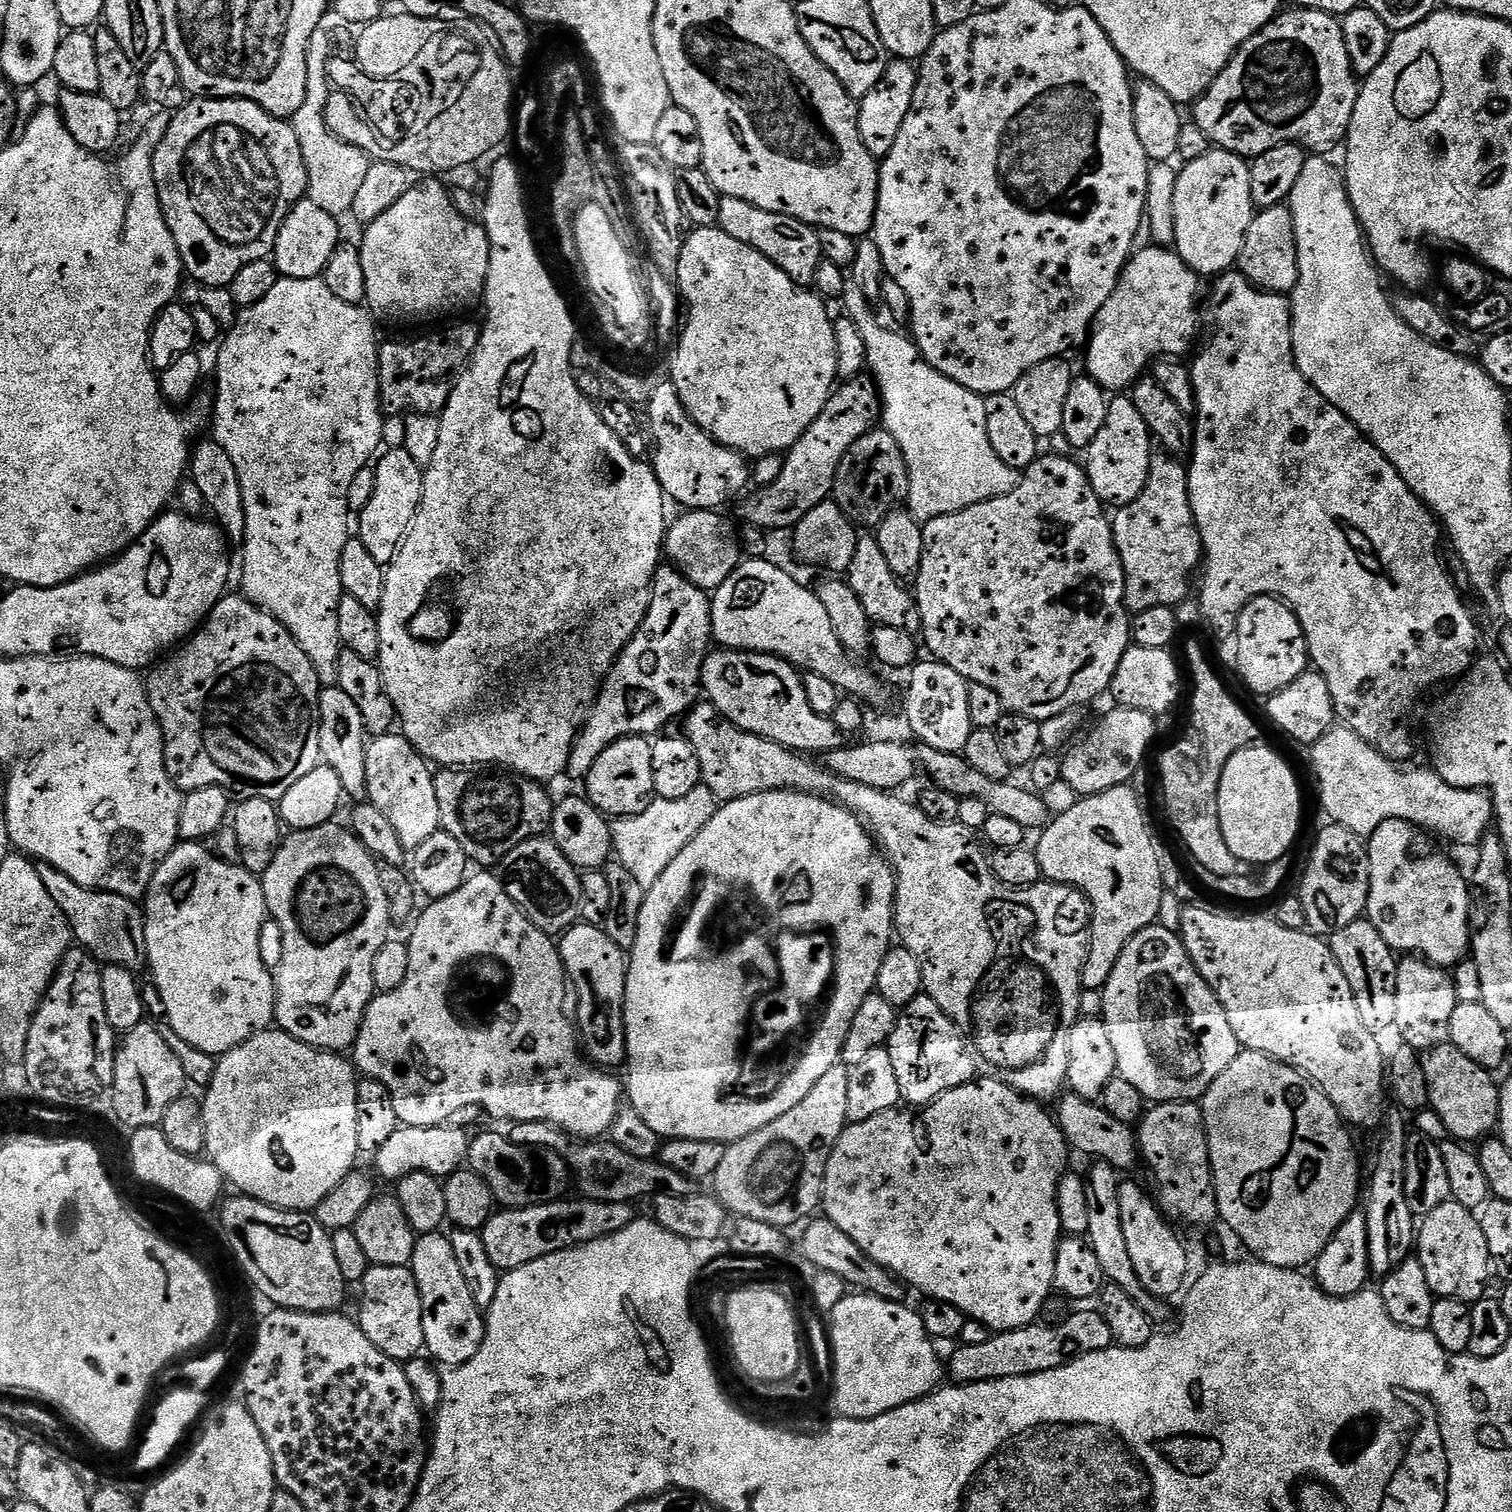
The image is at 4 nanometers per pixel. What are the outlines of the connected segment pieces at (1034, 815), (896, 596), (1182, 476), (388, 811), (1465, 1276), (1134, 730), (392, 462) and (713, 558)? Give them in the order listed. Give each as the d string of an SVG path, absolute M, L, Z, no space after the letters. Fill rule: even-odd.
M920 744L919 747L915 749L915 754L922 772L925 772L925 774L932 779L929 781L931 781L935 787L946 790L950 794L961 798L972 797L974 799L980 799L989 813L1002 814L1002 818L1010 818L1012 821L1018 822L1018 826L1022 826L1025 830L1032 830L1032 828L1040 830L1049 823L1050 813L1044 802L1043 795L1031 787L1023 786L1024 788L1019 788L1018 785L1012 784L1013 782L1009 782L1008 780L991 780L990 778L986 778L986 774L978 774L978 770L974 770L974 766L970 766L970 762L966 762L963 755L959 752L943 752L942 750L934 750L925 744Z
M861 535L856 542L854 562L850 562L846 581L854 594L861 600L862 606L873 625L894 626L894 630L906 630L916 634L921 631L920 611L916 605L915 595L906 589L905 581L899 580L890 570L882 546L878 546L875 535Z
M1153 451L1142 494L1138 494L1134 502L1115 509L1111 517L1112 540L1116 544L1124 571L1124 606L1132 614L1142 610L1154 610L1154 606L1171 608L1189 599L1191 592L1188 591L1191 588L1193 591L1194 577L1202 564L1200 532L1196 528L1196 519L1188 497L1188 470L1183 463L1180 465L1176 460L1179 459L1173 453Z
M385 734L375 737L365 747L367 803L378 806L394 826L398 842L406 850L415 850L435 832L441 831L438 814L436 777L429 761L417 752L416 747L403 734Z
M1451 1200L1423 1217L1417 1233L1416 1256L1422 1262L1432 1292L1439 1299L1456 1299L1470 1306L1485 1297L1490 1270L1492 1271L1489 1243L1486 1242L1481 1219L1471 1209Z
M1112 706L1076 745L1073 743L1063 753L1061 780L1069 784L1080 798L1102 794L1119 784L1128 784L1156 736L1156 724L1157 717L1149 712Z
M404 448L387 449L375 461L374 467L376 469L374 494L358 514L360 520L358 538L364 543L366 550L370 550L374 562L387 566L400 551L400 545L412 527L416 511L420 509L425 469L420 468L418 462L414 462L414 458L410 458L410 454L406 454Z
M688 510L667 525L663 555L703 592L712 594L734 574L742 562L741 537L738 528L716 510ZM669 556L669 557L668 557Z

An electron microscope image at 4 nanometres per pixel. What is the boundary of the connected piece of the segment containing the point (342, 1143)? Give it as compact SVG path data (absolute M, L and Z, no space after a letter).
M265 1030L234 1046L229 1052L215 1061L216 1069L212 1072L212 1081L208 1084L208 1093L202 1096L204 1125L206 1126L206 1156L224 1173L227 1181L238 1187L243 1195L252 1196L275 1208L285 1208L287 1212L307 1212L319 1209L322 1201L334 1191L344 1179L357 1167L356 1155L362 1149L358 1142L358 1072L351 1059L343 1060L343 1055L323 1048L312 1048L306 1042L294 1038L288 1032Z

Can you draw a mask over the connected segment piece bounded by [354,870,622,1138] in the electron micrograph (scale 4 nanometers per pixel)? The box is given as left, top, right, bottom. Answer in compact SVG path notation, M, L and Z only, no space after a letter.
M480 870L477 876L469 875L453 893L450 893L448 897L442 897L440 899L433 899L428 905L429 908L424 913L421 911L419 915L415 917L414 925L416 929L412 932L412 940L407 941L408 949L410 950L410 971L406 973L406 982L402 982L402 986L398 986L398 990L390 990L389 992L381 992L373 995L372 1001L368 1004L368 1009L364 1012L364 1020L360 1024L360 1033L356 1039L354 1045L354 1064L357 1069L365 1077L371 1080L377 1080L382 1082L382 1086L386 1086L386 1090L390 1090L390 1098L394 1102L394 1114L399 1118L401 1125L409 1124L410 1126L434 1126L435 1124L442 1124L451 1121L454 1110L458 1110L461 1106L468 1106L470 1103L480 1104L483 1111L488 1116L500 1116L504 1112L504 1116L511 1122L527 1122L530 1120L542 1120L546 1124L554 1124L557 1128L563 1128L570 1136L574 1138L585 1138L584 1136L592 1136L591 1138L600 1138L605 1135L611 1129L616 1120L616 1116L619 1114L622 1107L622 1080L616 1077L611 1071L605 1070L599 1066L593 1066L591 1063L585 1062L582 1059L582 1048L578 1043L578 1032L574 1027L573 1021L564 1013L564 988L566 992L566 977L564 975L564 963L560 960L560 950L557 941L553 939L549 933L544 932L538 926L534 926L528 921L527 916L524 915L524 911L513 902L512 899L504 893L504 882L500 879L499 875L490 873L488 870Z

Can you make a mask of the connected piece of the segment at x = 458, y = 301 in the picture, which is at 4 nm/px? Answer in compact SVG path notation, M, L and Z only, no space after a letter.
M424 178L421 180L424 181L421 182L420 188L410 186L406 190L406 194L402 194L402 198L398 198L398 202L394 202L394 206L390 206L390 210L386 210L386 214L382 214L382 218L378 218L363 229L364 241L359 241L358 247L362 254L362 270L366 273L366 294L364 299L373 317L381 318L380 316L385 316L388 320L432 320L435 316L452 316L455 312L460 312L463 308L470 307L471 304L479 305L481 303L486 278L490 270L490 241L488 241L488 235L483 223L463 217L452 205L449 189L447 187L444 189L436 181L439 179Z

